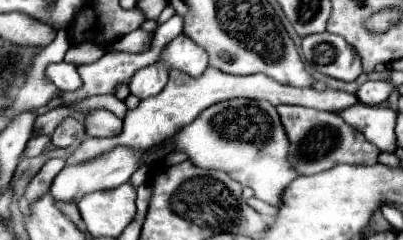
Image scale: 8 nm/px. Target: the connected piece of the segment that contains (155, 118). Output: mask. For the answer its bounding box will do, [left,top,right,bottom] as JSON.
[69,68,357,162]

